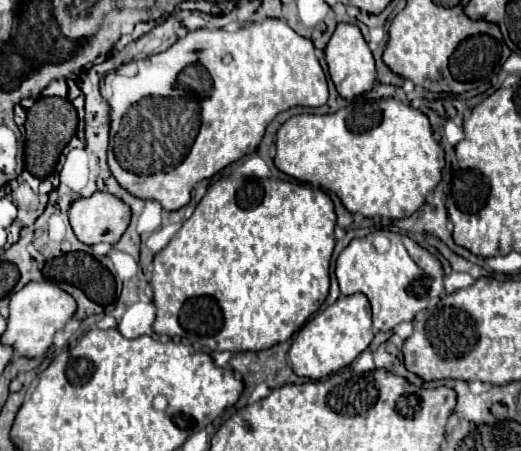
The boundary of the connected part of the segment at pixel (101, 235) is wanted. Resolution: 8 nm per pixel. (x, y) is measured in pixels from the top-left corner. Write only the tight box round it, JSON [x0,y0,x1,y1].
[69,192,131,244]

